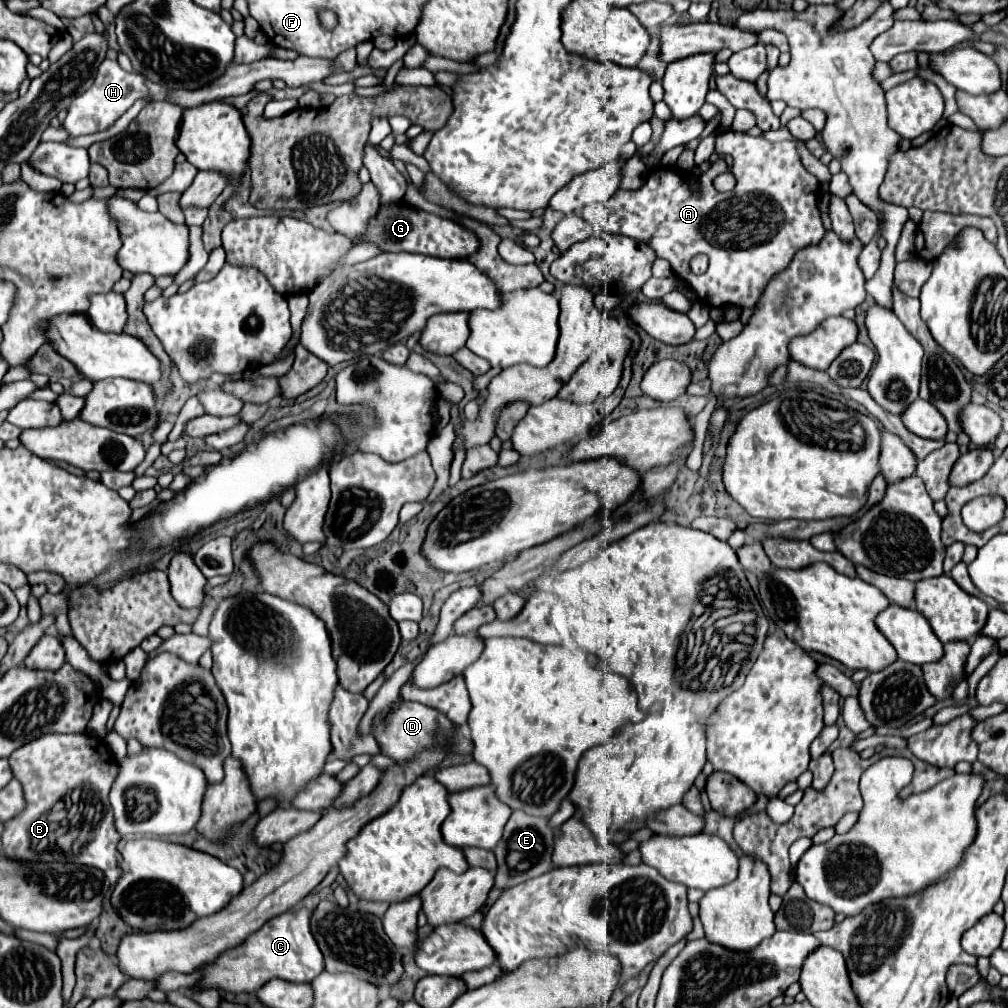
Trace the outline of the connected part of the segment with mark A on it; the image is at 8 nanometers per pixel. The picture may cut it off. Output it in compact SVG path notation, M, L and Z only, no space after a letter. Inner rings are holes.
M726 130L716 134L716 154L718 160L700 176L700 194L690 192L688 182L680 170L660 166L646 176L644 186L640 190L618 190L606 204L592 204L574 214L590 220L600 232L606 230L610 234L624 234L630 238L644 240L658 254L658 258L670 262L676 276L680 280L686 280L686 284L696 292L700 302L718 308L728 304L748 308L756 304L756 300L768 286L768 280L772 280L776 272L784 270L800 248L808 248L822 240L826 230L822 226L822 216L818 210L820 182L802 166L794 142L768 142L762 136L754 138L748 134ZM722 172L732 172L736 180L736 186L730 192L718 192L712 184L714 178ZM700 252L710 258L710 266L706 274L694 276L688 264L692 256Z

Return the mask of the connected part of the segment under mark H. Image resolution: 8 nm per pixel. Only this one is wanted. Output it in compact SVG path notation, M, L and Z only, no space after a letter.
M104 60L98 68L98 74L92 82L92 86L76 96L76 100L72 100L70 108L68 108L68 116L64 120L64 128L70 132L72 138L82 136L82 134L94 134L94 132L102 132L106 128L110 128L136 100L150 96L144 78L136 72L128 74L124 72L116 60Z

